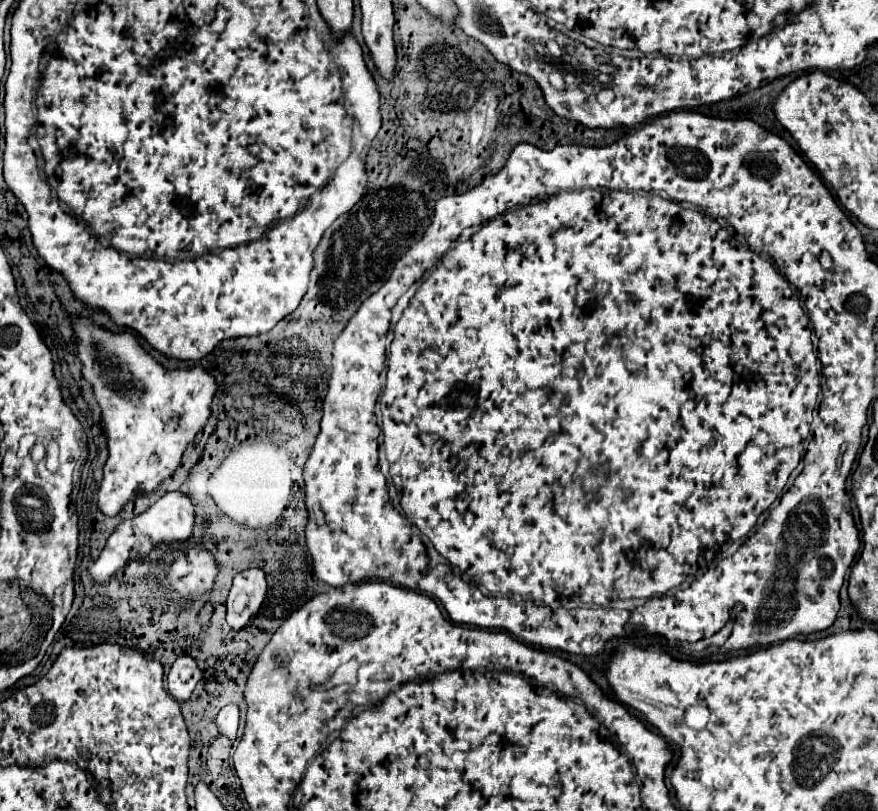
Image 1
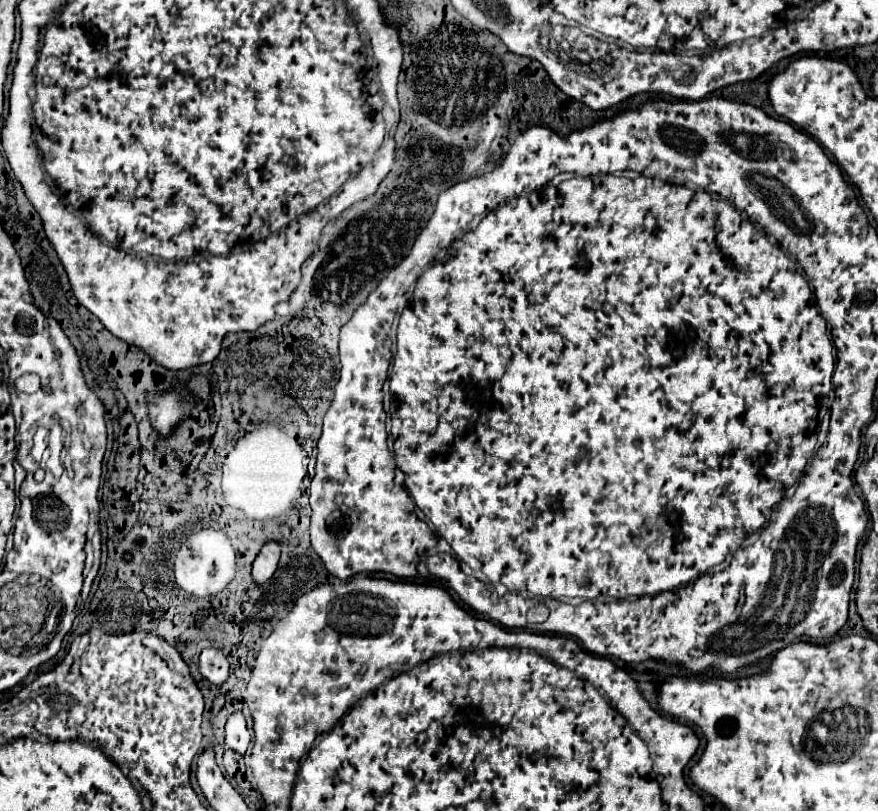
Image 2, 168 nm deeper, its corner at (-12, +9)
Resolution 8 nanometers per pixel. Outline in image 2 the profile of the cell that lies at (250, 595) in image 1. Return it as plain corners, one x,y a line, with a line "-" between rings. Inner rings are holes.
267,541
261,547
261,551
259,551
259,555
257,555
255,563
253,563
253,579
255,579
255,583
261,585
267,579
271,579
271,575
277,569
279,555
281,555
281,547
275,541

